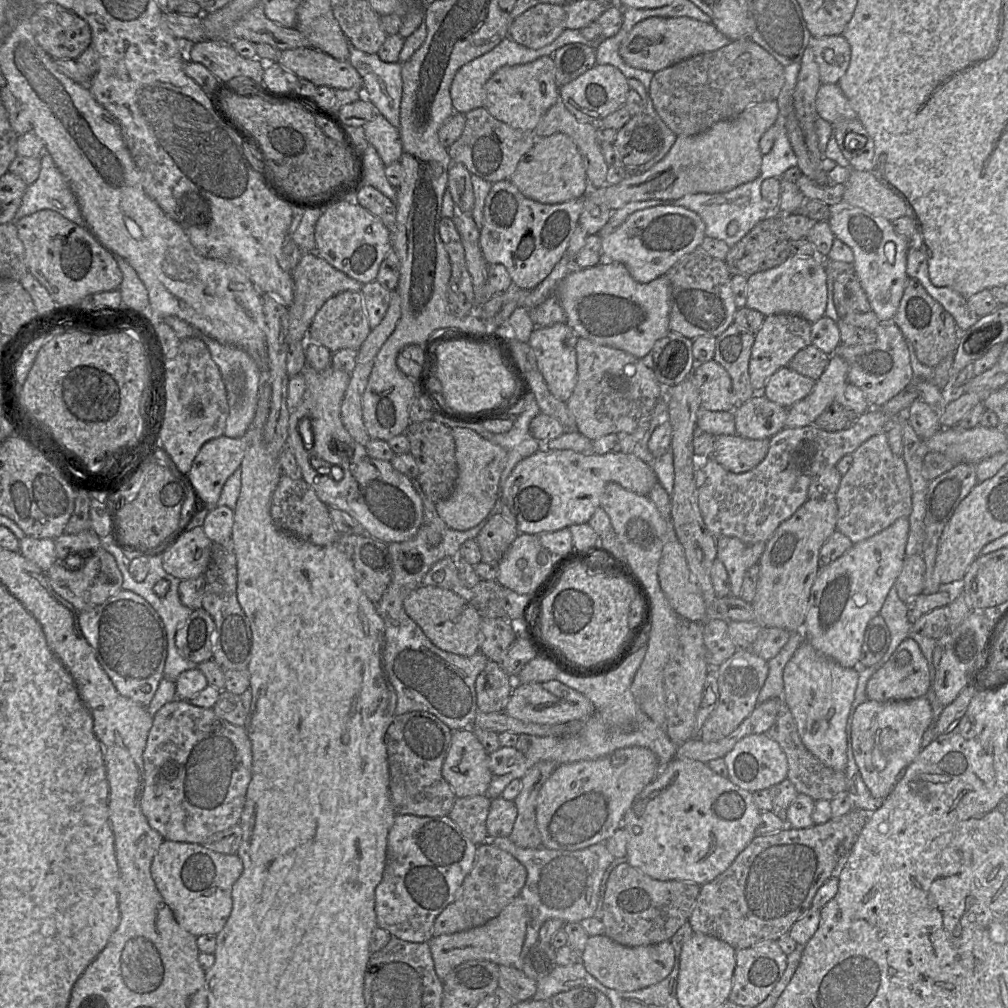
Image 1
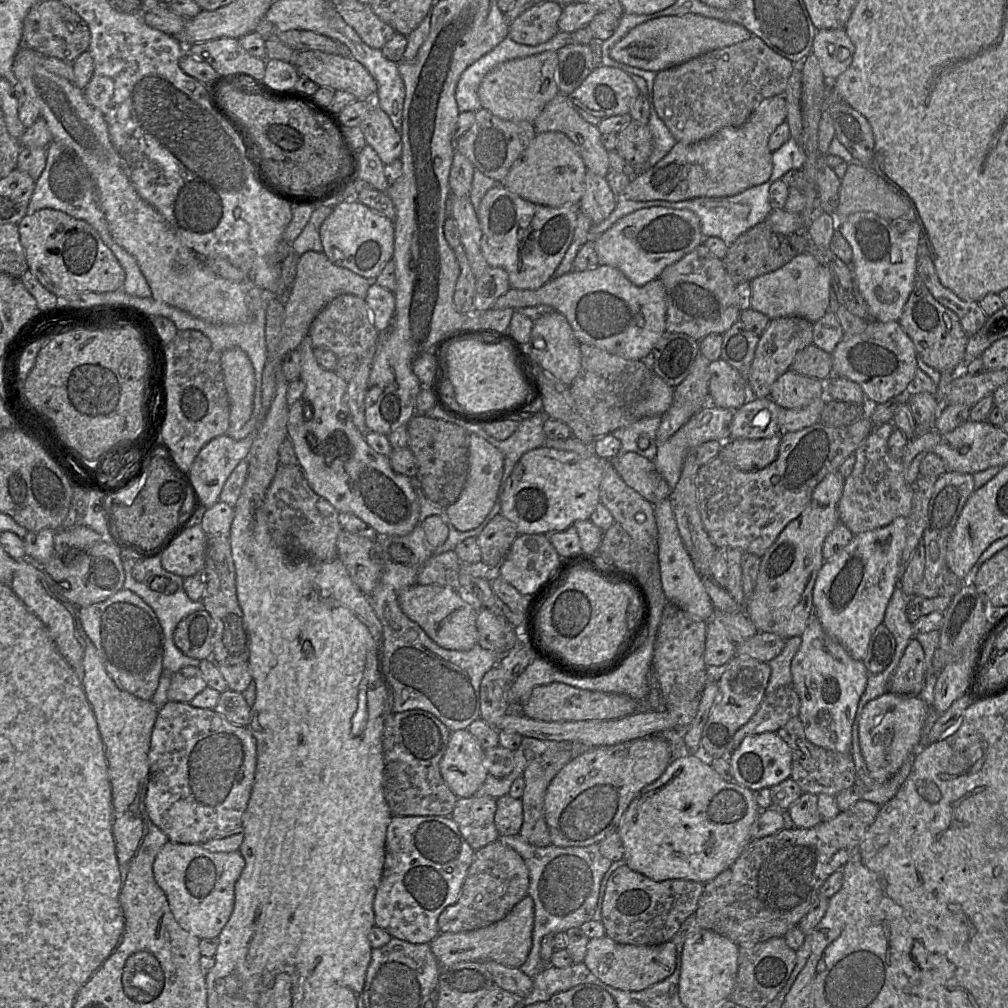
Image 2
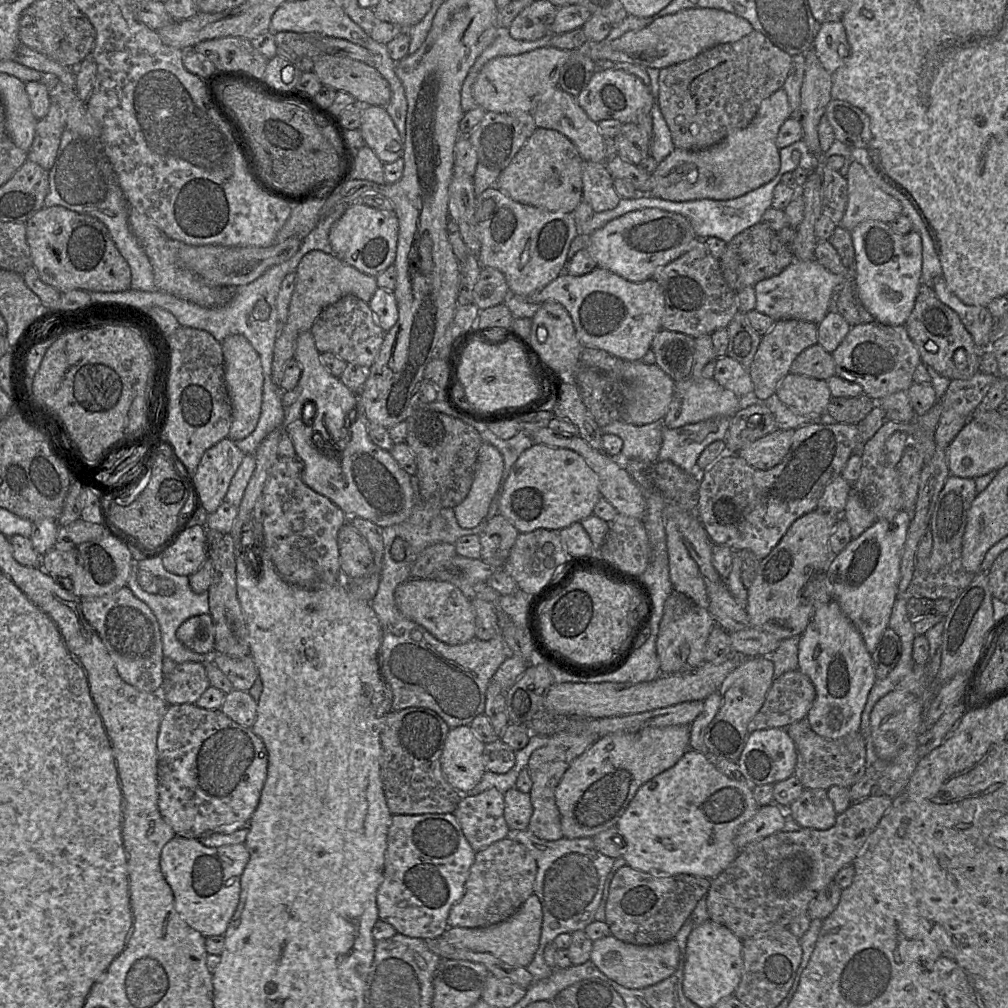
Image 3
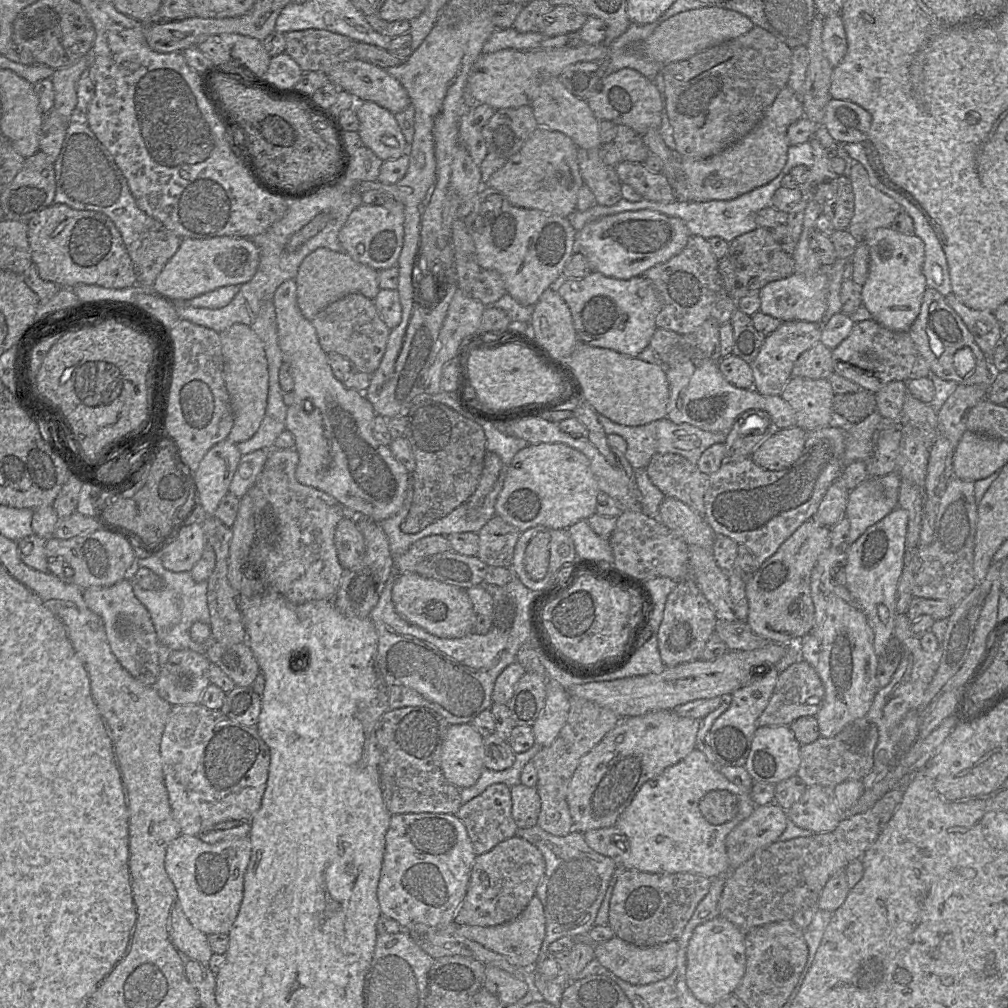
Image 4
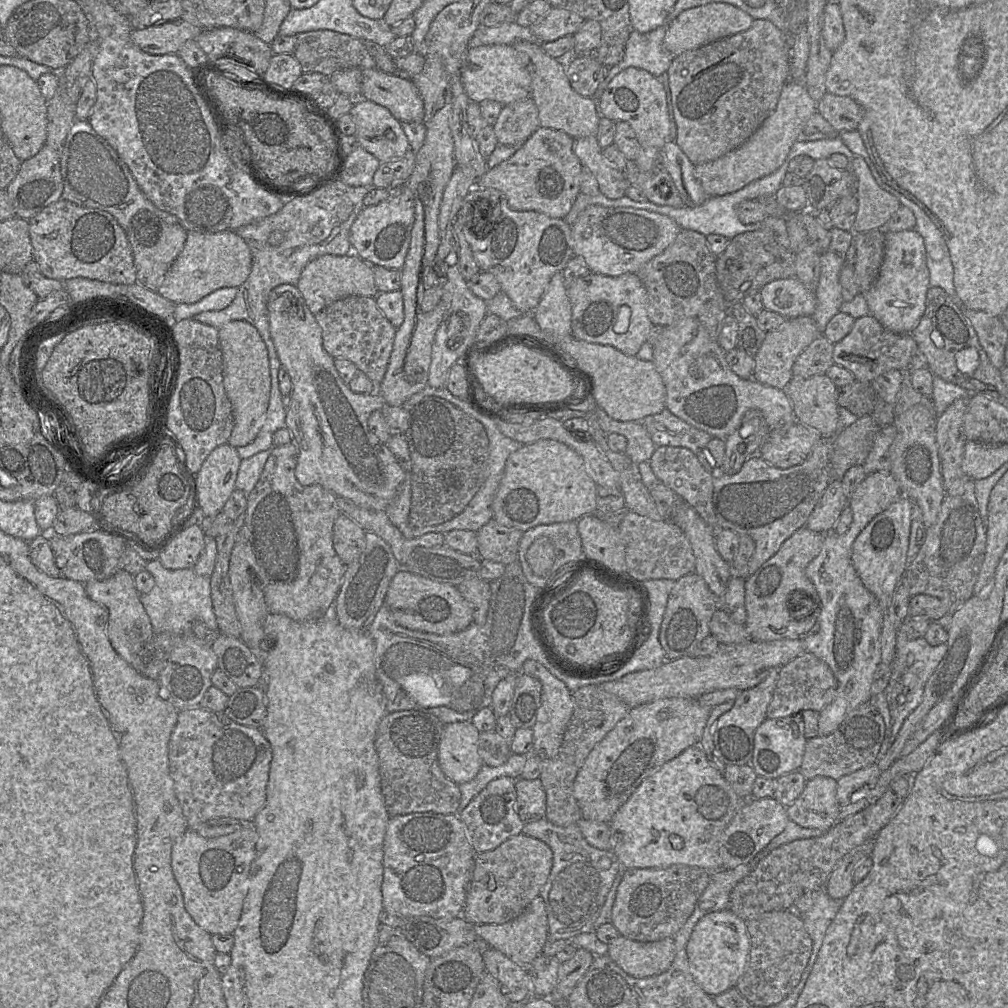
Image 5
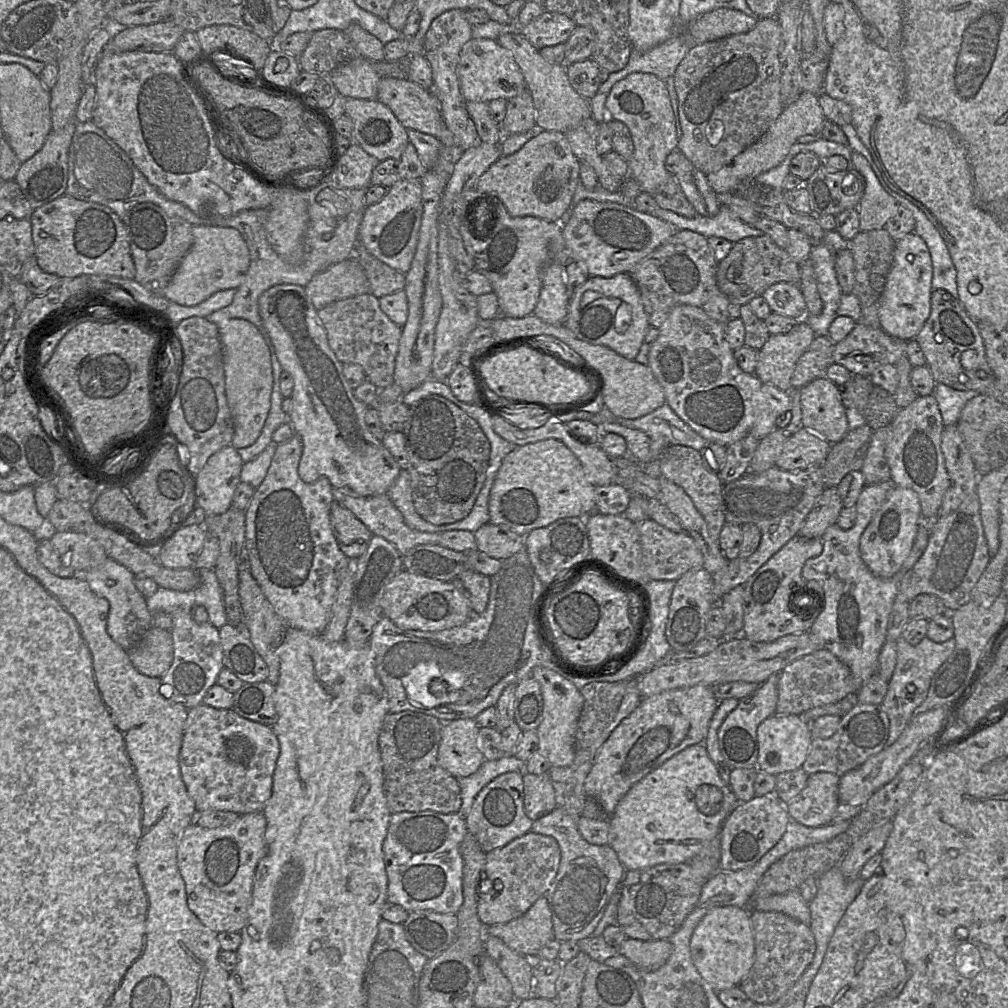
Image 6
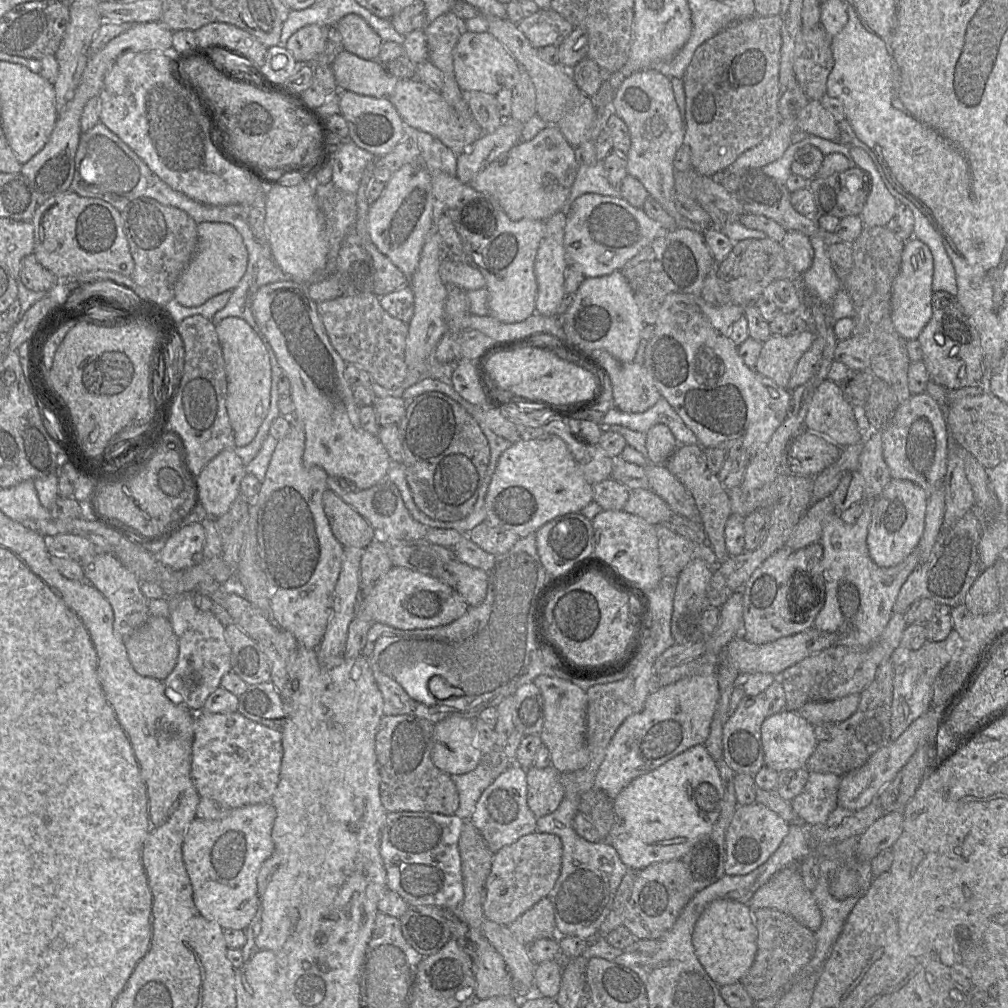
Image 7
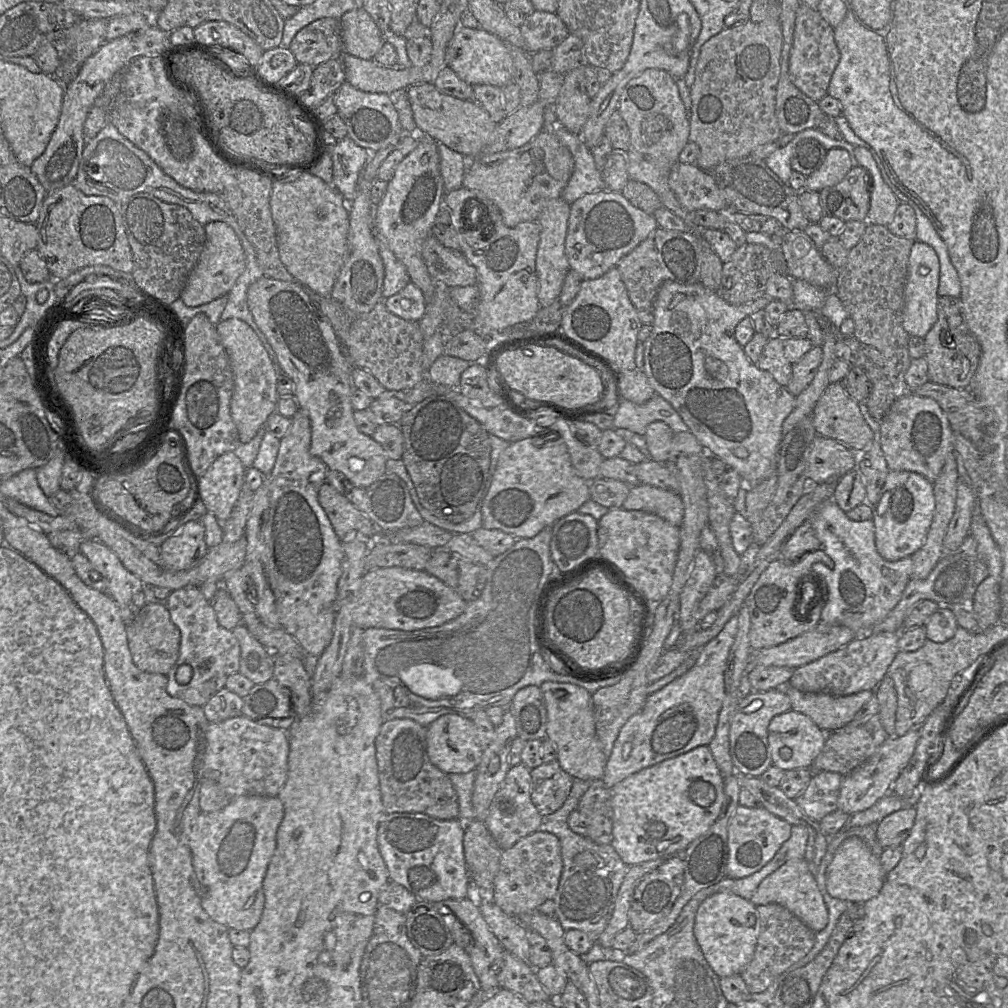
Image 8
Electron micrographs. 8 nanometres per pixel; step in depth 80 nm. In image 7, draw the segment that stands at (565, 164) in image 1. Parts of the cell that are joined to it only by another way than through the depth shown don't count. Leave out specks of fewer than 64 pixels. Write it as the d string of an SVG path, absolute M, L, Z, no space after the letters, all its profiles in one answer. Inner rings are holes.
M548 125L538 132L533 139L519 142L499 156L479 172L469 185L489 198L495 198L512 221L521 219L546 221L563 208L576 179L579 165L576 148L566 140L557 125Z

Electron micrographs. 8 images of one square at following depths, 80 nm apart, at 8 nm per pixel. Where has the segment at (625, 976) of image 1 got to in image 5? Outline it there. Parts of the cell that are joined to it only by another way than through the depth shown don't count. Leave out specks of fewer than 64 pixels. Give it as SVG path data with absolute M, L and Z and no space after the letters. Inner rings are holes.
M623 936L608 945L607 956L625 973L646 978L667 971L676 955L674 938L656 942L638 942Z

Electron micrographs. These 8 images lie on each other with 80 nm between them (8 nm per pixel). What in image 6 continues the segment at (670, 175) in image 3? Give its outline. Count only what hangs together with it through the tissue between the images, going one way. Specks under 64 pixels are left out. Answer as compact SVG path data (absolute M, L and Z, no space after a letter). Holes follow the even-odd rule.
M803 91L795 102L784 106L780 116L758 141L739 153L730 164L707 174L707 182L712 190L716 194L736 192L738 186L744 181L755 179L761 173L778 166L788 155L791 147L798 142L799 137L807 134L821 137L826 118L819 104L818 96Z

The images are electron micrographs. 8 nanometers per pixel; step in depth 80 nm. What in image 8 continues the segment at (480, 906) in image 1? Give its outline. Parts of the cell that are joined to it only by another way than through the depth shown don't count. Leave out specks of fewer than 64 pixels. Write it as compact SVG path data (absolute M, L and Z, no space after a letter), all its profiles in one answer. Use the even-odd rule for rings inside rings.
M537 830L502 851L490 899L512 917L535 911L545 901L554 898L562 868L559 839L552 833Z

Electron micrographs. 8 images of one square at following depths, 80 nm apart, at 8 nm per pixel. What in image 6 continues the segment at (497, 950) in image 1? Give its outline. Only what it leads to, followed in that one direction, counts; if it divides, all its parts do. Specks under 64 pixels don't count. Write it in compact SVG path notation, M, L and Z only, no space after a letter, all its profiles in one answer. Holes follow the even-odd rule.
M542 896L522 916L505 924L485 928L485 934L501 939L511 950L537 959L539 950L553 939L552 915Z

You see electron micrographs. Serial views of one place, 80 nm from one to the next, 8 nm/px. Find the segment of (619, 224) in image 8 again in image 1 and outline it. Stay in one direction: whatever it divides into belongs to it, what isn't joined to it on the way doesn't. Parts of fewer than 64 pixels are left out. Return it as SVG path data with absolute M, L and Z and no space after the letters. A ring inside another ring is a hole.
M655 206L632 213L619 227L602 235L605 260L623 263L639 283L665 275L685 255L699 248L705 238L705 223L692 210L679 206Z

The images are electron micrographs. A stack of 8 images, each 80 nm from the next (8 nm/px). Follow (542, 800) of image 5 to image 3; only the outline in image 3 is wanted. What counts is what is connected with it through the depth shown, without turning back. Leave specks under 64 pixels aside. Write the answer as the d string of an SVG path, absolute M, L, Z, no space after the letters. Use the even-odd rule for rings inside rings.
M511 788L503 794L504 819L509 830L526 830L533 813L529 793Z

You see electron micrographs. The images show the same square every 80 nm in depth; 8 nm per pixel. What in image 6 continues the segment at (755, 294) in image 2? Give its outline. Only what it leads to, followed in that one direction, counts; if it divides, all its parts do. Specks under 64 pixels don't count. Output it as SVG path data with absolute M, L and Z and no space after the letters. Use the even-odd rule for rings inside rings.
M777 282L769 286L762 294L771 312L803 319L807 306L800 287L787 282Z

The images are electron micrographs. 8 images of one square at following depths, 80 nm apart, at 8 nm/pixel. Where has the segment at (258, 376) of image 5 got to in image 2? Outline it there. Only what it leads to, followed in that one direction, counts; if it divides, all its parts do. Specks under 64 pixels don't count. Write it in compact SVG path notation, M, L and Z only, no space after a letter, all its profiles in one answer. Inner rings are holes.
M239 347L222 352L221 366L230 405L230 428L239 430L253 412L254 369L247 354Z

